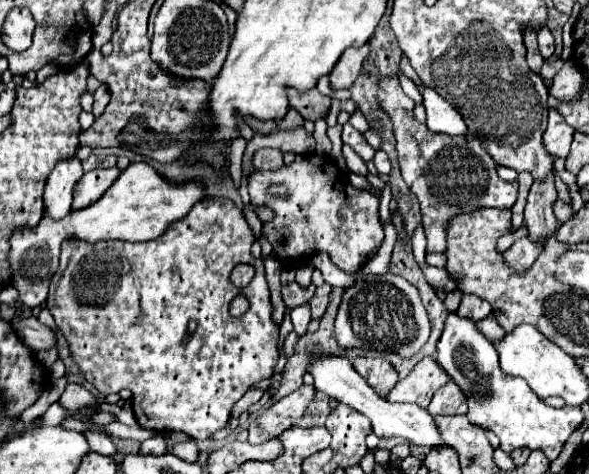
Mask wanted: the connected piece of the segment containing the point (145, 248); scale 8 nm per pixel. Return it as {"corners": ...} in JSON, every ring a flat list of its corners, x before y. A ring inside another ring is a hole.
{"corners":[[225,197,203,199,193,205,181,221,165,231,163,239,143,243,121,239,97,243,63,241,61,263,51,279,47,309,67,339,83,377,101,395,107,397,121,389,133,393,133,413,143,429,181,431,197,441,211,439,213,433,227,427,231,407,251,387,273,377,279,359,279,325,271,319,273,305,263,261,251,255,253,241,255,235,241,209],[237,263,255,267,255,277,243,289,231,281,231,271],[237,295,249,301,249,309,241,317,229,313,229,305]]}

